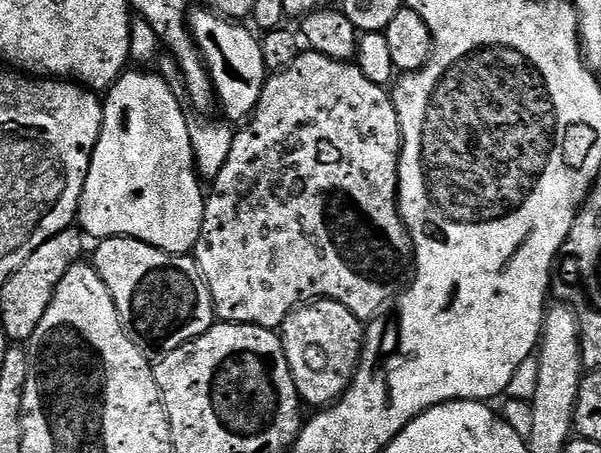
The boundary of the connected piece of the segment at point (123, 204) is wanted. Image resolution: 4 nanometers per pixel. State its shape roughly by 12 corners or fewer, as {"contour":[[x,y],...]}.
{"contour":[[125,70],[78,223],[195,252],[206,202],[189,116]]}

